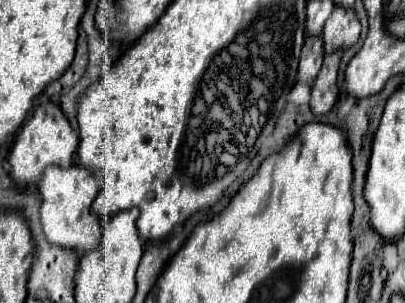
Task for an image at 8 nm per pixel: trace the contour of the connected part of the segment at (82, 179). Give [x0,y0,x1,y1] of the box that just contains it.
[38,164,100,254]

